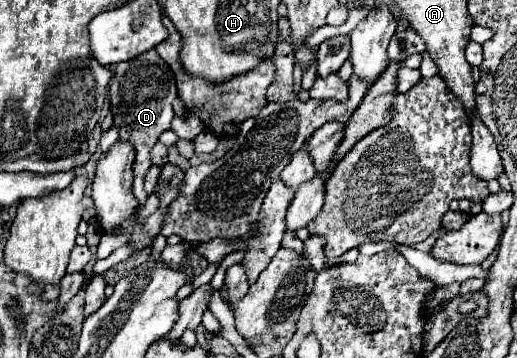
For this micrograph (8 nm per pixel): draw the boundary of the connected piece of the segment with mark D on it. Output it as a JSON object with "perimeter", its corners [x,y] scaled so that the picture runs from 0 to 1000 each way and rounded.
{"perimeter":[[[294,137],[275,148],[255,170],[228,176],[221,193],[221,215],[213,226],[213,288],[221,316],[221,349],[232,355],[232,388],[259,399],[263,450],[259,450],[259,545],[271,573],[282,567],[286,545],[279,534],[279,494],[294,466],[290,422],[302,405],[306,383],[329,360],[329,338],[337,327],[333,282],[344,271],[337,204],[325,176]]]}

